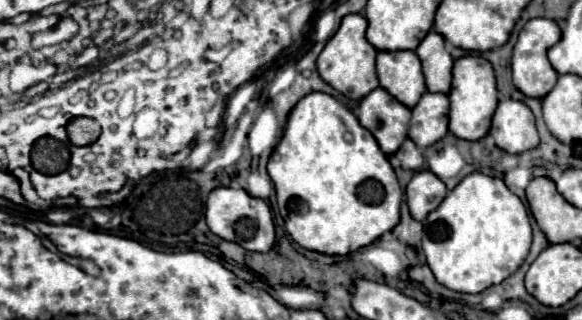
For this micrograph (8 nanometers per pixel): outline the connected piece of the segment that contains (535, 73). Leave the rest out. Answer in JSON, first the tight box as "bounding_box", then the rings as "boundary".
{"bounding_box":[511,18,561,98],"boundary":[[[533,18],[525,24],[525,28],[519,34],[519,40],[513,48],[513,58],[511,58],[511,70],[513,70],[513,84],[531,98],[543,98],[547,96],[547,92],[551,92],[551,88],[557,82],[557,72],[553,70],[551,62],[547,60],[547,50],[557,44],[561,38],[561,30],[557,26],[557,22],[547,20],[547,18]]]}

